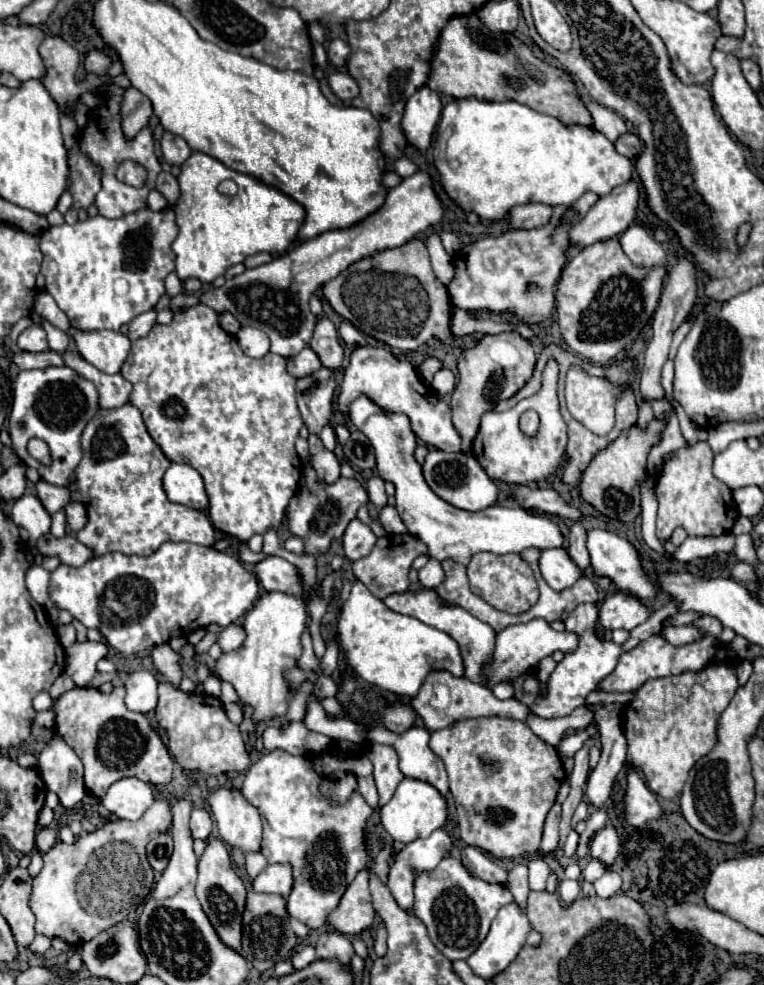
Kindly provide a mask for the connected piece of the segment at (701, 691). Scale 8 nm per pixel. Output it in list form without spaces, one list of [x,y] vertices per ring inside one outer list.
[[[711,664],[711,666],[703,668],[701,672],[687,672],[687,674],[671,676],[671,678],[647,680],[639,688],[637,700],[633,700],[631,704],[625,706],[625,736],[629,742],[627,764],[645,776],[647,786],[655,794],[669,798],[669,800],[673,800],[681,794],[691,766],[715,746],[717,718],[731,702],[737,686],[739,686],[739,682],[737,682],[737,674],[735,674],[733,666]]]

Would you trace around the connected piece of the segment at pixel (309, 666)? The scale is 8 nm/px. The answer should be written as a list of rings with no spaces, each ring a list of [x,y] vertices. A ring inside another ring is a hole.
[[[309,630],[303,632],[303,636],[301,636],[301,646],[303,646],[303,654],[301,654],[297,666],[303,668],[303,670],[321,670],[321,660],[319,660],[319,658],[315,656],[315,652],[313,652],[313,644],[311,644],[311,634],[309,634]]]

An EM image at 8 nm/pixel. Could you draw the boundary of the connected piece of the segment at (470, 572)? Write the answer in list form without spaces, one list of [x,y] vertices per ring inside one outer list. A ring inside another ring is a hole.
[[[475,554],[475,558],[471,558],[467,566],[467,578],[475,596],[483,598],[493,608],[503,610],[507,614],[521,614],[539,600],[539,588],[533,570],[519,554]]]

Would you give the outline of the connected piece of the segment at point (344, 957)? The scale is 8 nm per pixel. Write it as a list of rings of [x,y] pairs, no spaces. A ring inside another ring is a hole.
[[[323,932],[317,940],[317,958],[325,960],[325,958],[337,958],[341,964],[349,966],[351,958],[355,954],[353,944],[347,936],[339,934],[339,932]]]

